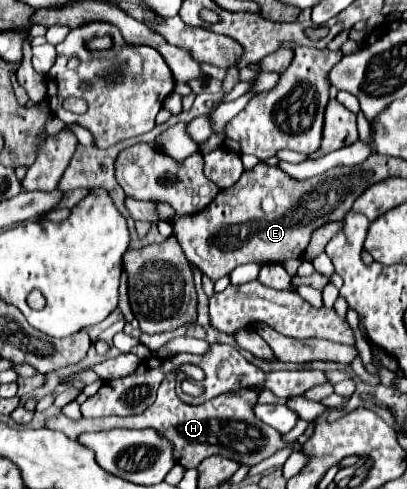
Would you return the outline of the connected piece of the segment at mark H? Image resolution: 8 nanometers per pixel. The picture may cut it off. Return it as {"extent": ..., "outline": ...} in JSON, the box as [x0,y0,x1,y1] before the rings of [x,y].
{"extent":[46,376,302,468],"outline":[[[168,376],[158,388],[156,402],[144,410],[138,416],[108,416],[98,420],[70,420],[64,414],[48,420],[46,428],[60,430],[68,438],[76,438],[82,432],[98,432],[98,430],[112,430],[112,428],[154,428],[162,438],[166,438],[174,448],[174,460],[180,462],[184,468],[196,468],[202,458],[208,458],[212,454],[220,454],[224,458],[230,458],[242,466],[254,466],[278,450],[290,448],[298,452],[302,446],[300,442],[284,442],[282,434],[270,426],[266,426],[262,420],[256,418],[254,406],[258,402],[258,392],[254,388],[240,388],[238,392],[222,394],[214,400],[208,400],[200,406],[184,404],[176,392],[174,392],[174,378]]]}

